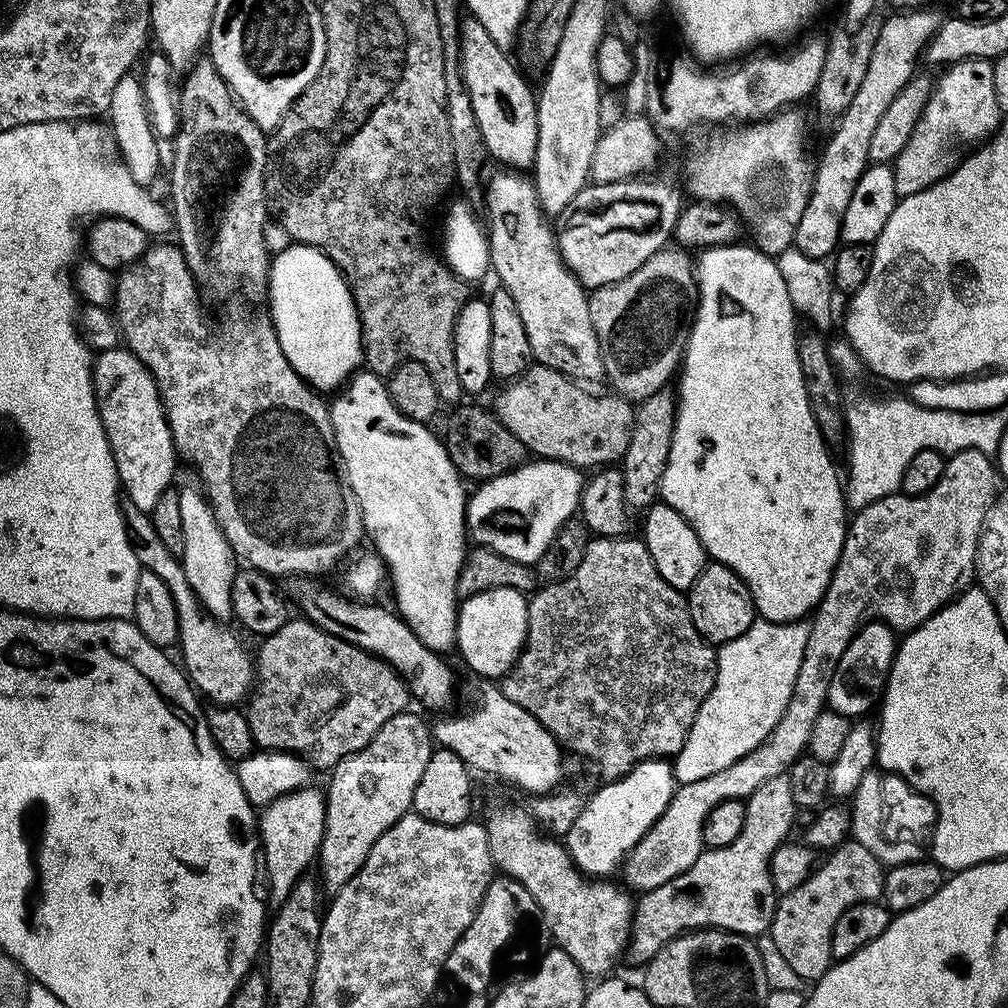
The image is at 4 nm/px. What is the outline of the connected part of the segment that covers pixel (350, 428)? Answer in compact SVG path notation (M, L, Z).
M360 370L355 373L339 389L336 401L331 401L330 411L332 414L332 425L334 426L334 434L336 435L336 445L340 451L340 457L344 463L346 470L346 478L350 478L350 490L354 490L354 494L358 498L358 506L362 510L362 522L364 523L365 537L370 541L371 547L377 556L384 562L387 579L392 584L392 592L396 595L395 611L401 620L406 621L410 626L413 634L423 642L432 652L448 654L456 648L456 614L458 611L458 597L456 595L456 587L458 586L458 574L464 565L464 558L470 548L470 537L468 534L468 526L466 523L466 513L468 510L468 496L464 492L465 481L457 472L456 467L452 464L452 459L448 456L448 450L444 447L444 443L439 435L436 436L431 432L427 423L420 423L411 420L406 414L402 414L398 410L398 406L394 404L388 395L387 383L381 377L375 376L374 373L367 370Z

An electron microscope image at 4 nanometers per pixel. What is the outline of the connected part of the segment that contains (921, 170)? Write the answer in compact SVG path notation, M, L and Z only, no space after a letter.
M959 60L956 64L947 65L941 72L944 73L940 81L935 81L928 105L914 126L912 137L891 165L897 197L918 194L943 180L954 167L948 147L955 140L960 144L972 145L987 141L1002 123L998 98L994 95L991 60Z

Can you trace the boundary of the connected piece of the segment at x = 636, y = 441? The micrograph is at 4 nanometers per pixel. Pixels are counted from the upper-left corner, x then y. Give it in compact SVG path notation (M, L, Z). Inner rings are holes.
M667 387L658 390L658 394L650 394L650 398L641 400L635 405L634 411L636 417L630 436L630 446L622 461L624 496L628 500L629 509L647 510L657 503L660 496L662 474L666 470L666 462L674 438L676 396L673 389Z

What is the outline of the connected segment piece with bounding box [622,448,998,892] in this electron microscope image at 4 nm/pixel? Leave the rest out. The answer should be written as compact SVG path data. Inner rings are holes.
M967 448L947 457L944 473L934 490L921 496L893 494L878 502L870 502L851 517L848 533L844 535L840 561L832 571L826 594L816 605L811 617L805 657L798 669L798 678L794 678L790 702L782 718L778 718L778 726L753 752L734 762L734 766L718 770L718 774L704 778L702 782L690 782L677 787L667 810L660 815L658 822L654 822L654 826L650 826L650 830L638 842L638 846L634 846L622 865L624 880L629 884L629 889L634 888L637 892L657 889L670 882L670 878L694 866L700 853L705 851L702 826L706 814L710 814L710 810L714 810L718 802L744 800L754 794L754 790L758 790L762 782L785 775L795 760L807 753L810 730L814 730L814 722L818 722L820 715L826 711L834 670L838 670L842 654L852 645L852 640L860 633L860 629L879 622L888 624L897 633L907 634L919 624L924 624L939 608L943 608L957 593L973 583L980 532L984 528L984 519L988 517L990 506L998 495L996 480L998 481L998 469L993 457L977 448Z

